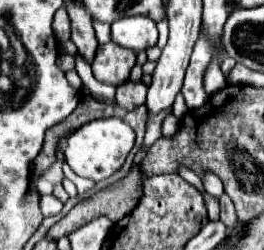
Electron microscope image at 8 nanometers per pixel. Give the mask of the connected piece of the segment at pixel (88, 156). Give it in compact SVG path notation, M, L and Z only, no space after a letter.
M120 117L96 119L96 121L82 125L80 129L76 129L68 137L64 157L76 175L80 175L84 179L92 179L98 183L98 181L110 177L112 173L116 173L124 165L128 153L134 147L134 141L136 141L136 135L134 135L132 127L126 125Z

